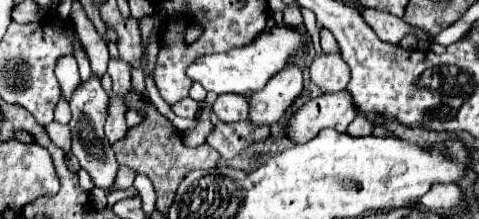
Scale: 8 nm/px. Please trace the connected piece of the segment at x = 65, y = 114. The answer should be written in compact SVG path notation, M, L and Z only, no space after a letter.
M61 95L59 103L55 105L54 120L61 124L68 124L71 120L71 110L67 99Z

